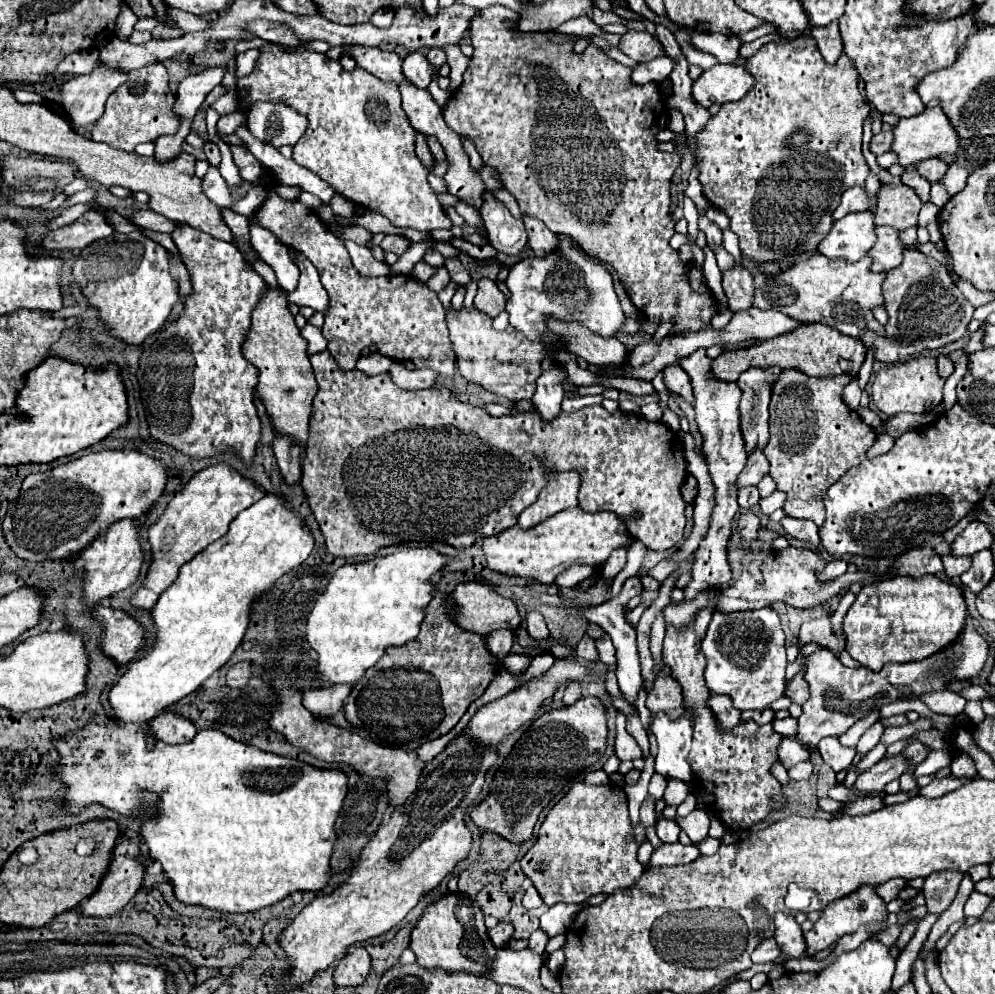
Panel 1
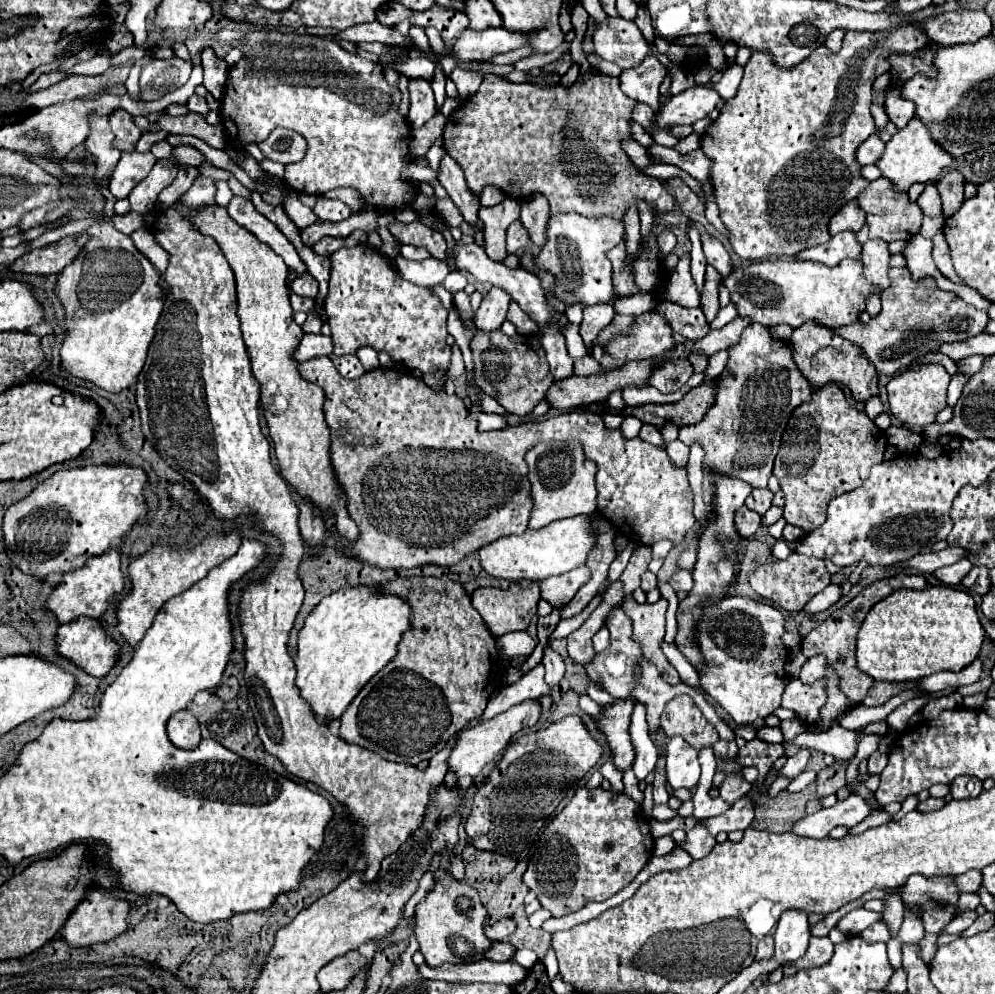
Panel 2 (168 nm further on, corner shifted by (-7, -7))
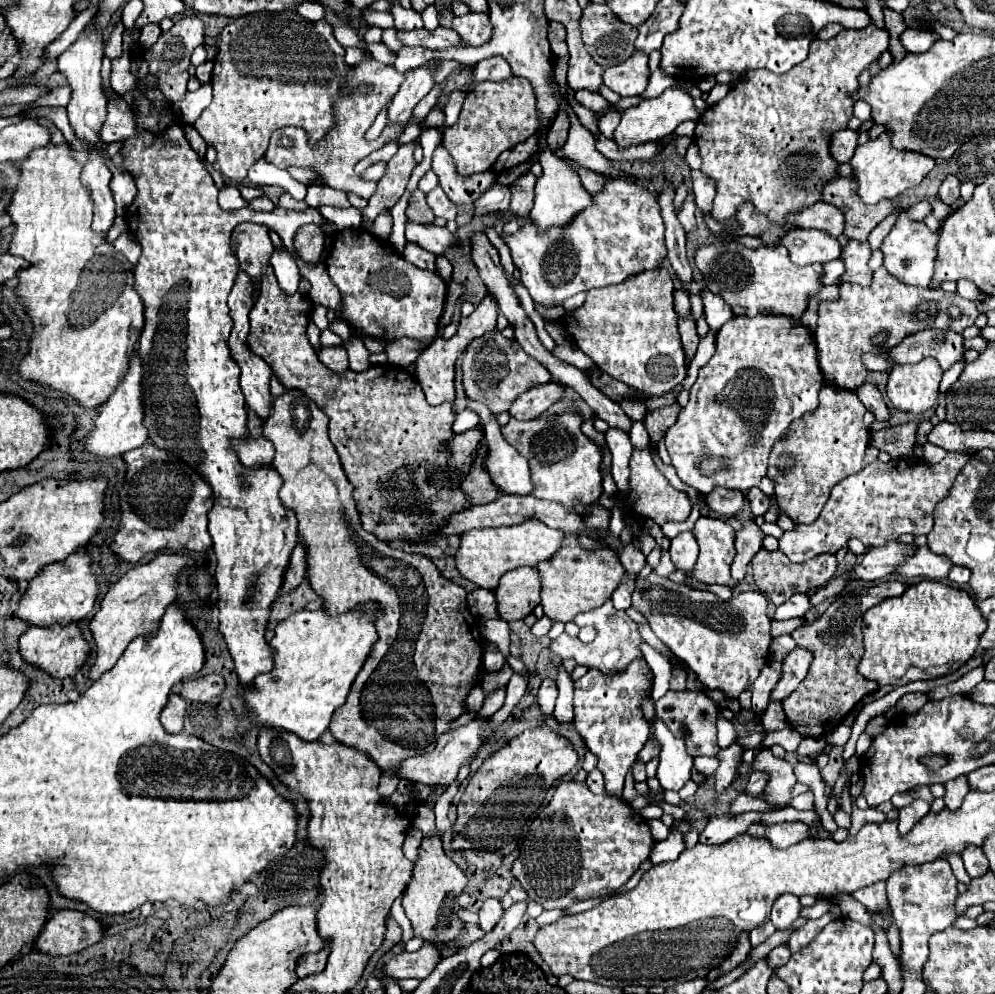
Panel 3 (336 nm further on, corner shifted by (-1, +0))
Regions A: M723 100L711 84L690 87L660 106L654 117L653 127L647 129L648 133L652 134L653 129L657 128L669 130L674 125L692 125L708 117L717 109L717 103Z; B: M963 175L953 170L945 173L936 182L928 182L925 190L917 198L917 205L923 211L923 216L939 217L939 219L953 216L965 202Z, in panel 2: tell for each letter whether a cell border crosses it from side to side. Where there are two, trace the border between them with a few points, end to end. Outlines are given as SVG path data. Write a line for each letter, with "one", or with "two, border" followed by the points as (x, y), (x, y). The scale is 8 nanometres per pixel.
A: one
B: two, border (934, 182), (940, 200), (944, 217)

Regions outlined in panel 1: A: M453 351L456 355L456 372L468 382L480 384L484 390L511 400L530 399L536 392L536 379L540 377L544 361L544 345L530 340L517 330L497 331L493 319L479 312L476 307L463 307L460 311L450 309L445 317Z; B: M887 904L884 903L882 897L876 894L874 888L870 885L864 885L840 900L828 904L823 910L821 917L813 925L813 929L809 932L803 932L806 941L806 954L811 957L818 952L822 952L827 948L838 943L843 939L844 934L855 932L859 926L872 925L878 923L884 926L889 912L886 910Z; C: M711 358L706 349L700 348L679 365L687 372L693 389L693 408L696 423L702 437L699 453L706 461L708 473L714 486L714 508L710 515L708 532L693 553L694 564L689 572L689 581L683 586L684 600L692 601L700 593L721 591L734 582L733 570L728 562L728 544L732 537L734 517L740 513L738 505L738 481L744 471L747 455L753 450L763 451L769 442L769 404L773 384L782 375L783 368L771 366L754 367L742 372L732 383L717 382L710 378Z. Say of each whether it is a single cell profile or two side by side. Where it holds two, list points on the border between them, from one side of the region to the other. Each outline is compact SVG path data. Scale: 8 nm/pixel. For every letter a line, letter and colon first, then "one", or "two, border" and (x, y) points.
A: one
B: one
C: two, border (734, 383), (740, 390), (737, 407), (739, 431), (743, 439), (744, 450), (747, 454)

